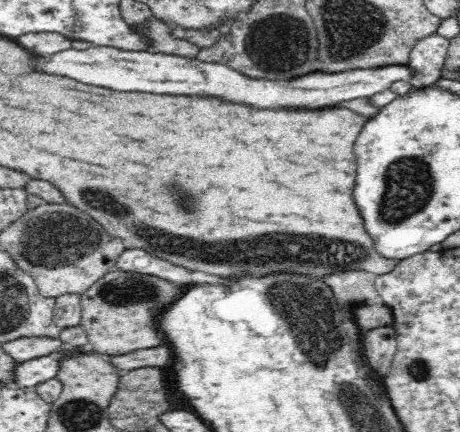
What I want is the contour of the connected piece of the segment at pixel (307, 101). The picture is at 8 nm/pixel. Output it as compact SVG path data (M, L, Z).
M95 46L88 49L63 49L57 55L45 57L37 65L37 71L45 71L49 75L65 75L77 79L81 83L97 87L109 87L115 91L143 91L145 94L159 95L209 95L235 103L247 103L259 109L322 109L333 108L340 102L351 102L355 99L370 99L389 91L397 81L411 81L417 72L408 66L387 66L383 68L346 70L340 73L315 71L291 81L266 81L250 79L225 64L205 63L196 57L185 58L177 55L155 53L149 50L127 51L117 47Z

